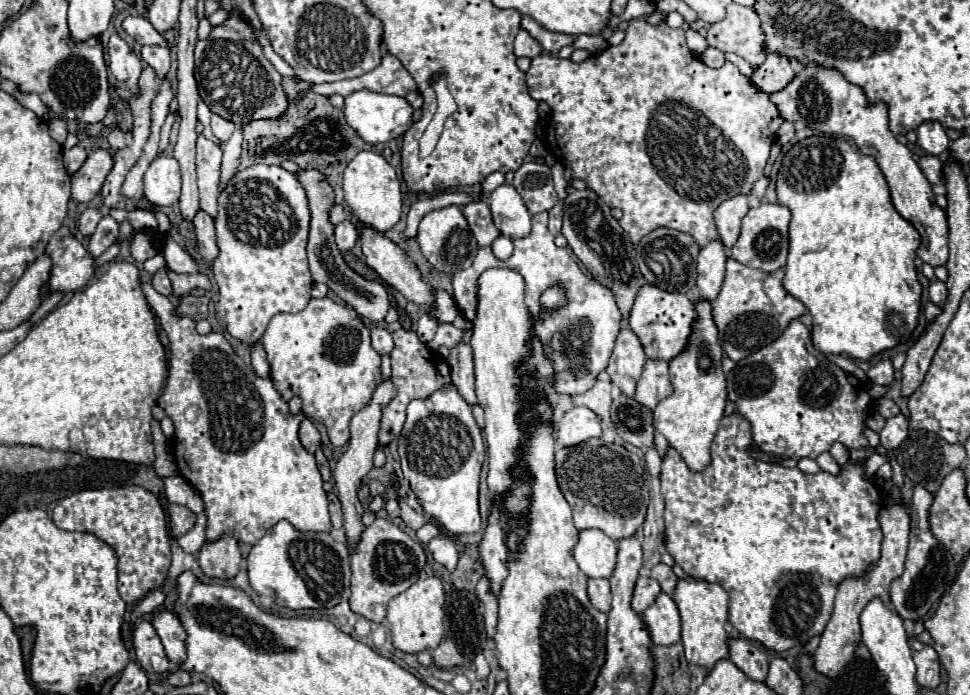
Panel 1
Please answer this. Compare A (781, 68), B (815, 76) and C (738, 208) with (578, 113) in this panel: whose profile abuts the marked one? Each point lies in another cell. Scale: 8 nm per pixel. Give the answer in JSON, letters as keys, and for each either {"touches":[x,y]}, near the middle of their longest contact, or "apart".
{"A":{"touches":[759,87]},"B":{"touches":[777,107]},"C":{"touches":[719,205]}}

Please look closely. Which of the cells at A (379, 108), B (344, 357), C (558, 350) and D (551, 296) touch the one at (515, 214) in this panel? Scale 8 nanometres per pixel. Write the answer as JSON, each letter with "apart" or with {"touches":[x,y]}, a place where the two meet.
{"A":"apart","B":"apart","C":{"touches":[528,233]},"D":"apart"}

